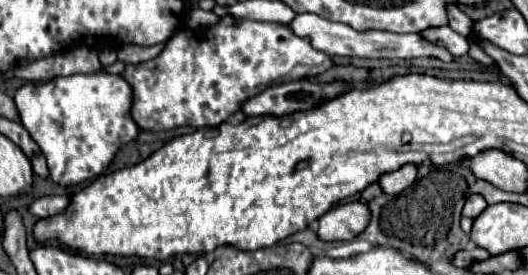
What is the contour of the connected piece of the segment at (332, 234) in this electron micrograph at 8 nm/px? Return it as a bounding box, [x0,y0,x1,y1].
[316,201,370,241]

